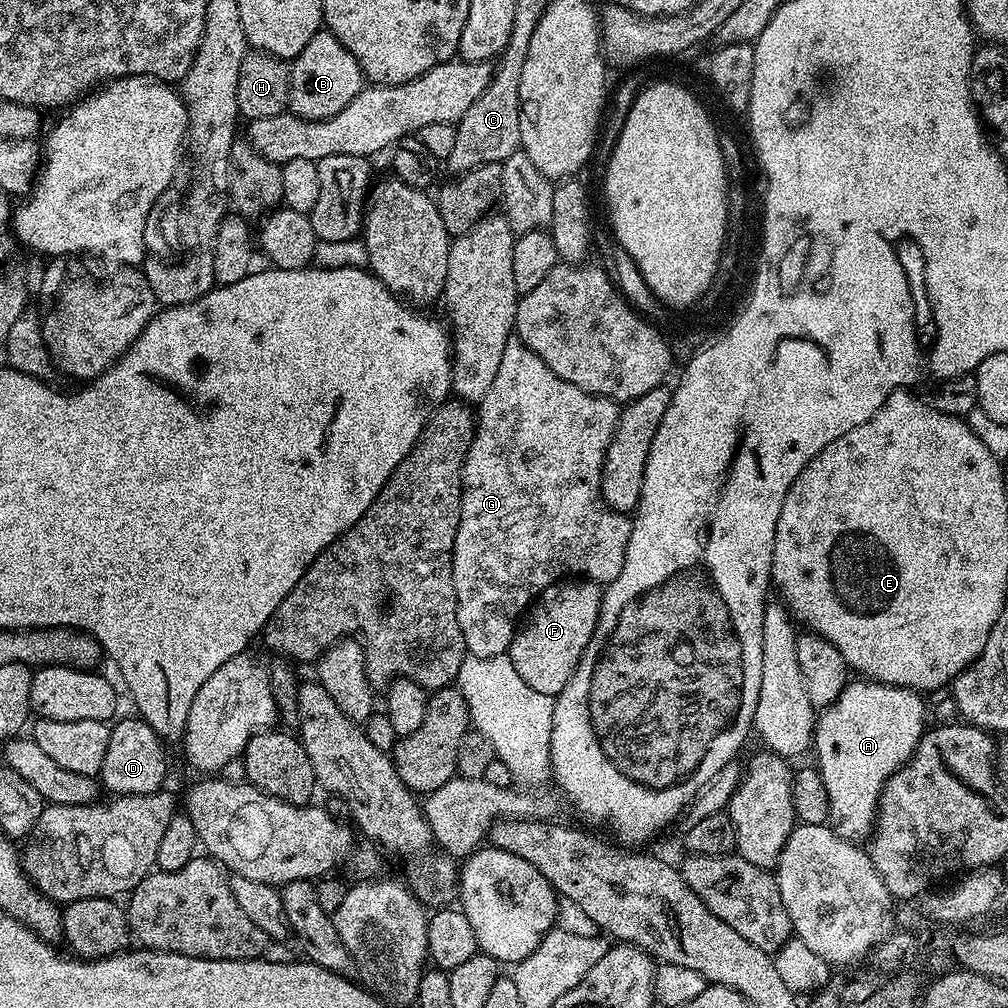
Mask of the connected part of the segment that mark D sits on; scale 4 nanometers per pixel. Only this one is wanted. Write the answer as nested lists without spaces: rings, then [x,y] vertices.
[[[119,720],[110,728],[106,758],[102,758],[98,773],[99,783],[116,796],[150,795],[161,791],[165,787],[164,779],[168,776],[168,760],[164,757],[165,741],[145,720]]]

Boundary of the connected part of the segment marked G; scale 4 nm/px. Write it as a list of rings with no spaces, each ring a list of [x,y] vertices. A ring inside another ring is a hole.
[[[519,338],[509,340],[506,350],[502,352],[502,363],[498,366],[494,383],[478,402],[476,437],[473,438],[464,459],[464,493],[460,499],[458,534],[454,538],[452,551],[452,577],[456,590],[458,626],[462,630],[464,647],[471,655],[478,658],[505,655],[512,644],[513,636],[516,635],[518,621],[525,615],[526,609],[536,597],[551,584],[572,577],[594,580],[601,586],[607,586],[611,580],[618,578],[618,574],[622,574],[626,562],[626,546],[630,542],[632,533],[632,520],[625,513],[609,508],[600,499],[600,475],[604,469],[606,450],[610,446],[612,435],[616,432],[619,422],[620,408],[616,401],[608,400],[604,396],[595,396],[574,386],[574,382],[566,382],[566,378],[558,378],[558,374],[554,374],[554,370],[550,370],[550,366],[546,366],[546,362],[542,362],[542,358],[538,358],[538,354],[534,354],[534,350],[526,347]]]

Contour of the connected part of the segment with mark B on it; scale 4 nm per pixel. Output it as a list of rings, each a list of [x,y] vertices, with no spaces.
[[[321,30],[306,42],[296,59],[291,61],[290,94],[287,111],[293,116],[302,116],[306,120],[324,120],[327,116],[338,114],[365,87],[366,77],[360,68],[360,60],[334,38],[334,34]]]

